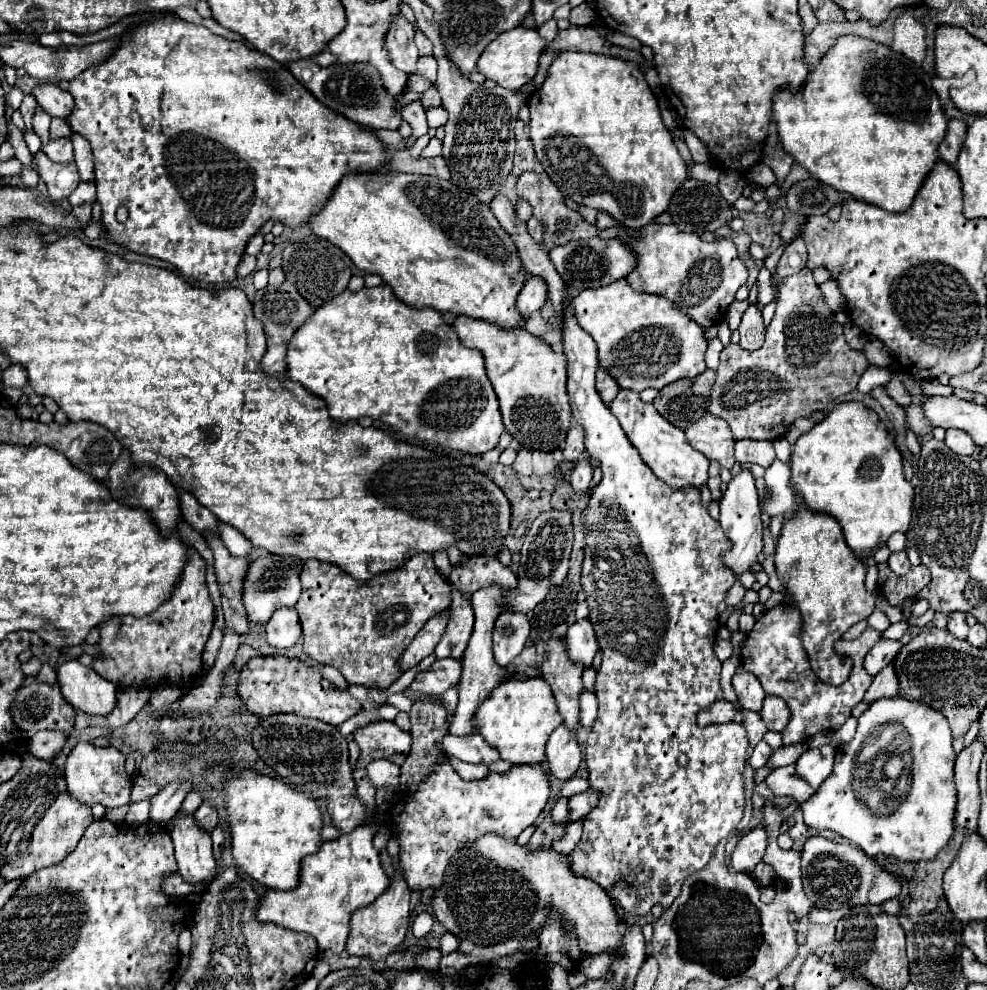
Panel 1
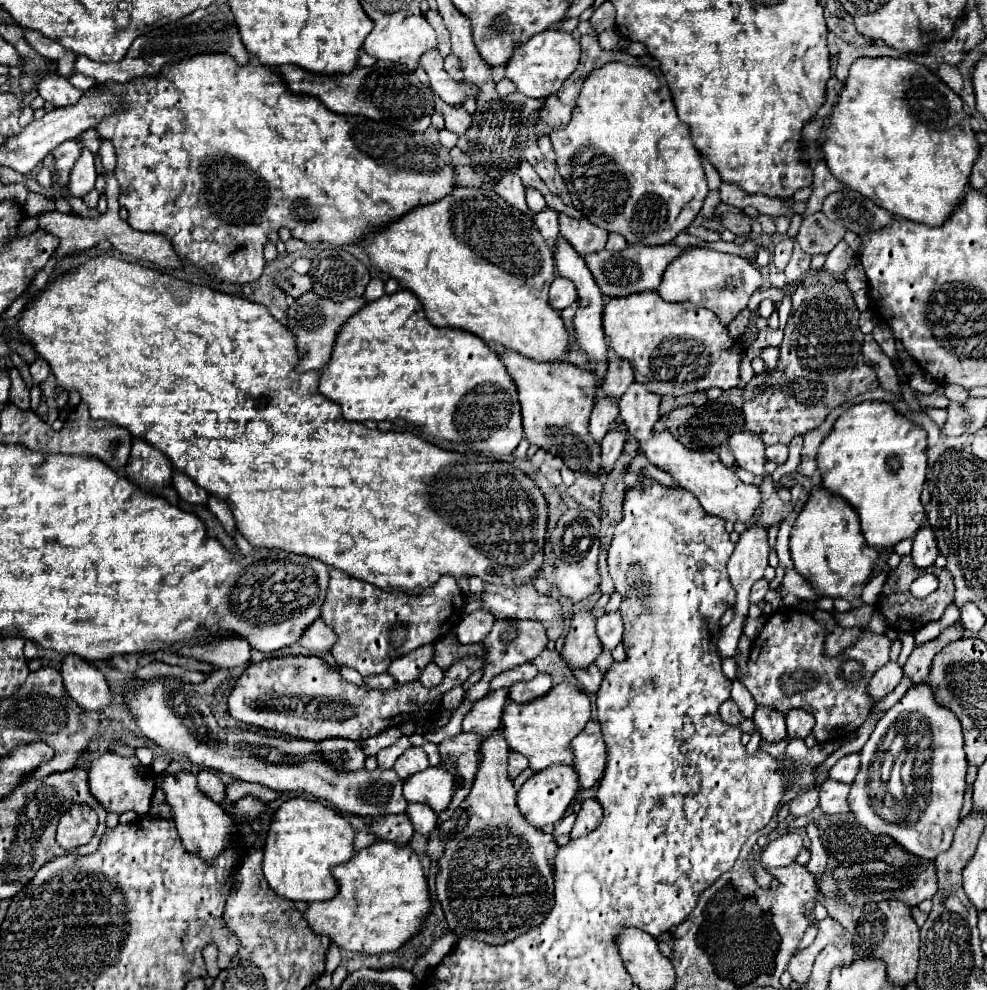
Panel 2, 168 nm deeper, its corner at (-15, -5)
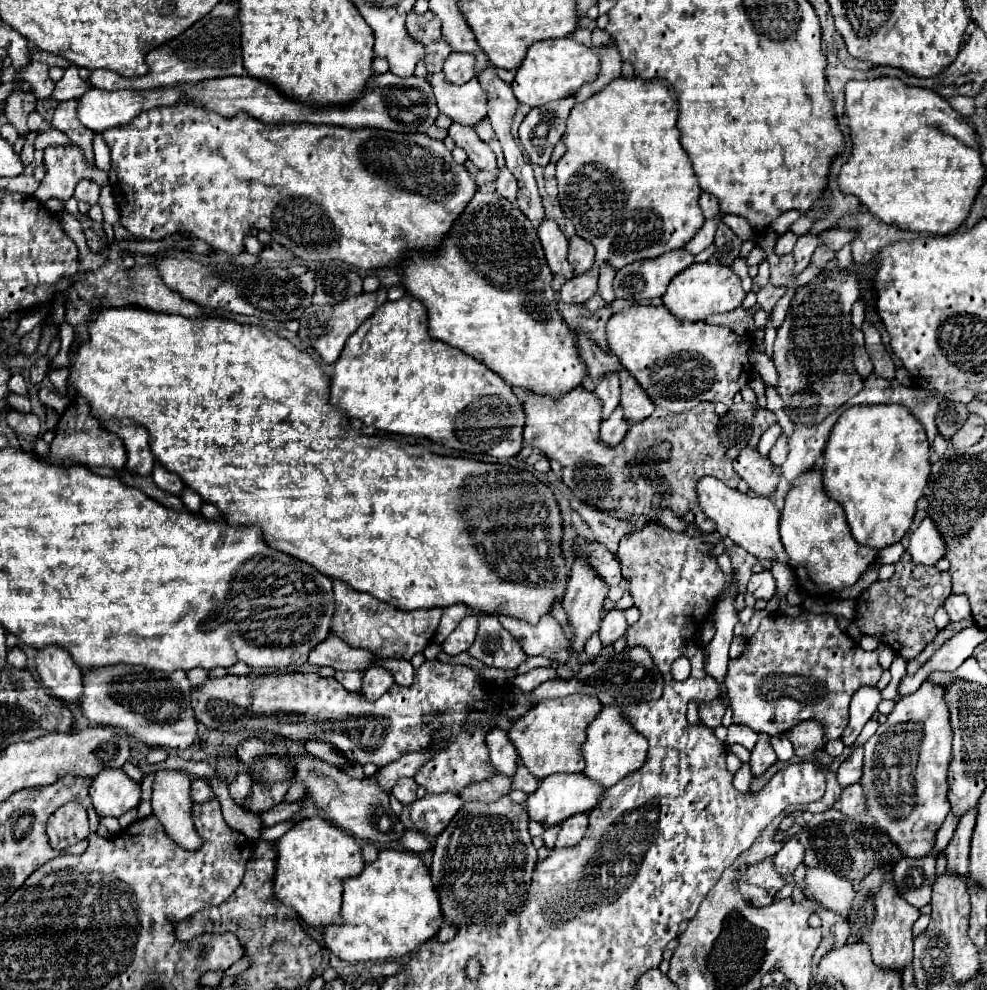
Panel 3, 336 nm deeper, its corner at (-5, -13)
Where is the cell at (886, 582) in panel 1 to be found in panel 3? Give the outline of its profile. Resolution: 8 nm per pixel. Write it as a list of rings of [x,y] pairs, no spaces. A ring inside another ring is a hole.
[[[904,552],[896,562],[896,572],[890,580],[876,580],[856,600],[854,624],[862,634],[878,638],[890,646],[904,660],[914,660],[938,632],[934,626],[934,612],[950,594],[950,574],[936,570],[936,566],[918,566],[910,554]]]

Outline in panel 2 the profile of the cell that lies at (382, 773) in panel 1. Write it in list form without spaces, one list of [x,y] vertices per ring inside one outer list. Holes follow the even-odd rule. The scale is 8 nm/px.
[[[442,766],[428,768],[404,780],[404,796],[408,802],[424,802],[436,814],[446,810],[452,800],[452,774]]]

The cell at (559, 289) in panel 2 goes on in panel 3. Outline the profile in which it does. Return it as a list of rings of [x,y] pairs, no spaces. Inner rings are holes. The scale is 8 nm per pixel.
[[[616,78],[612,80],[602,92],[598,92],[596,96],[588,98],[586,102],[582,104],[576,104],[568,116],[568,126],[566,126],[566,132],[562,136],[562,142],[566,144],[566,154],[558,160],[556,164],[556,180],[558,180],[558,190],[560,190],[560,206],[564,210],[564,214],[572,220],[574,228],[576,228],[576,234],[580,238],[586,238],[594,248],[596,248],[596,262],[592,266],[592,270],[588,270],[586,274],[578,274],[574,276],[572,280],[568,280],[562,290],[560,290],[560,298],[568,304],[584,304],[592,294],[596,294],[598,290],[598,276],[600,276],[600,268],[604,264],[612,266],[614,270],[620,270],[622,266],[630,264],[630,262],[636,262],[636,260],[646,260],[646,258],[658,258],[666,252],[672,252],[672,250],[678,250],[678,248],[684,248],[688,244],[690,238],[694,238],[694,234],[702,228],[704,224],[704,216],[702,216],[702,210],[698,206],[698,198],[700,198],[700,186],[698,186],[698,180],[694,176],[694,170],[692,170],[692,164],[688,160],[688,154],[686,150],[680,146],[680,132],[676,128],[676,118],[678,118],[678,100],[676,100],[676,94],[674,90],[670,88],[667,82],[662,80],[640,80],[640,78]]]

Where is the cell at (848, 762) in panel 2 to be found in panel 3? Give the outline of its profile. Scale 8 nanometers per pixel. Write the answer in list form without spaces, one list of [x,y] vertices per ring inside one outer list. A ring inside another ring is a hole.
[[[860,746],[860,748],[856,748],[856,750],[852,752],[850,758],[846,758],[846,760],[840,764],[840,768],[838,768],[838,772],[836,772],[838,782],[840,782],[842,786],[850,786],[850,784],[860,782],[860,778],[862,778],[862,766],[864,766],[864,748]]]

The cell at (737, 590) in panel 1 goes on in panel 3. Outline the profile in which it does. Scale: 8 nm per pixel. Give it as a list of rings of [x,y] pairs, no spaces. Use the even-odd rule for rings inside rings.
[[[764,568],[760,574],[752,574],[752,578],[748,582],[748,592],[754,594],[754,598],[770,600],[776,592],[776,582],[774,582],[772,572],[768,568]]]

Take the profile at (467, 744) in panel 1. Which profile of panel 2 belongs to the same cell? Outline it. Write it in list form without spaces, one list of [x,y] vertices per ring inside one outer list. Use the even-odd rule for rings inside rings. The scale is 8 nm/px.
[[[510,752],[508,756],[508,776],[514,780],[524,768],[528,766],[528,760],[520,752]]]

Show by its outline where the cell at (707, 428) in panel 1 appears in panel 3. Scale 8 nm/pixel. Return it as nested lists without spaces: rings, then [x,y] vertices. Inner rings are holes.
[[[744,448],[740,452],[740,456],[734,460],[734,470],[758,496],[770,496],[778,486],[778,470],[768,458],[752,448]]]

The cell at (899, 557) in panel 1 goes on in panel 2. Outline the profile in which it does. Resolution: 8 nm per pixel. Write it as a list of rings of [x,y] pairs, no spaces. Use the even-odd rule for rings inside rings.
[[[930,526],[920,528],[918,534],[914,536],[914,548],[910,556],[916,568],[928,568],[930,564],[934,564],[934,558],[938,556],[938,546],[936,546],[934,532]]]

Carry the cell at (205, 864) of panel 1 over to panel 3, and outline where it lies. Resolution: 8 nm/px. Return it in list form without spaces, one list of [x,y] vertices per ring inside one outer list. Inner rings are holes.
[[[158,770],[154,774],[154,784],[152,784],[152,812],[154,816],[162,822],[166,828],[168,836],[180,844],[184,850],[198,850],[202,846],[202,838],[194,830],[194,822],[190,816],[192,810],[192,800],[190,800],[190,778],[182,774],[180,770]]]

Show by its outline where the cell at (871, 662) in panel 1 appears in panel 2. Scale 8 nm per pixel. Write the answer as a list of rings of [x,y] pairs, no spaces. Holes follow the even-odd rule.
[[[888,662],[884,664],[872,678],[870,682],[870,696],[874,702],[884,698],[888,692],[896,688],[896,684],[902,680],[902,668],[898,662]]]

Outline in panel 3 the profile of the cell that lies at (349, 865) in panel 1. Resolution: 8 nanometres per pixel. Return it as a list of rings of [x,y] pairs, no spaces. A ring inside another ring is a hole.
[[[382,850],[378,860],[366,864],[360,876],[344,880],[342,916],[346,924],[326,926],[324,940],[326,948],[346,962],[402,958],[434,938],[442,924],[430,868],[416,854],[398,850]]]

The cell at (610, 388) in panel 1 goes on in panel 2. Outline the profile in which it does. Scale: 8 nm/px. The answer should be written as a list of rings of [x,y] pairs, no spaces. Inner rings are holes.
[[[610,350],[610,368],[608,374],[604,378],[602,390],[606,396],[620,400],[622,394],[628,390],[628,386],[634,382],[634,374],[632,374],[632,366],[628,360],[618,358],[612,350]]]

